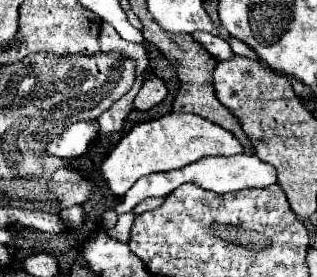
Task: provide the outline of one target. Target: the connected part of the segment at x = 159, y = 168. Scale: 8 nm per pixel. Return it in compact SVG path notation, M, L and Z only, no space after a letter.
M166 114L158 120L136 124L102 160L98 172L108 182L108 188L116 196L124 196L130 186L142 176L154 172L168 172L192 162L198 162L206 156L232 156L242 154L242 144L218 124L204 120L196 114Z

